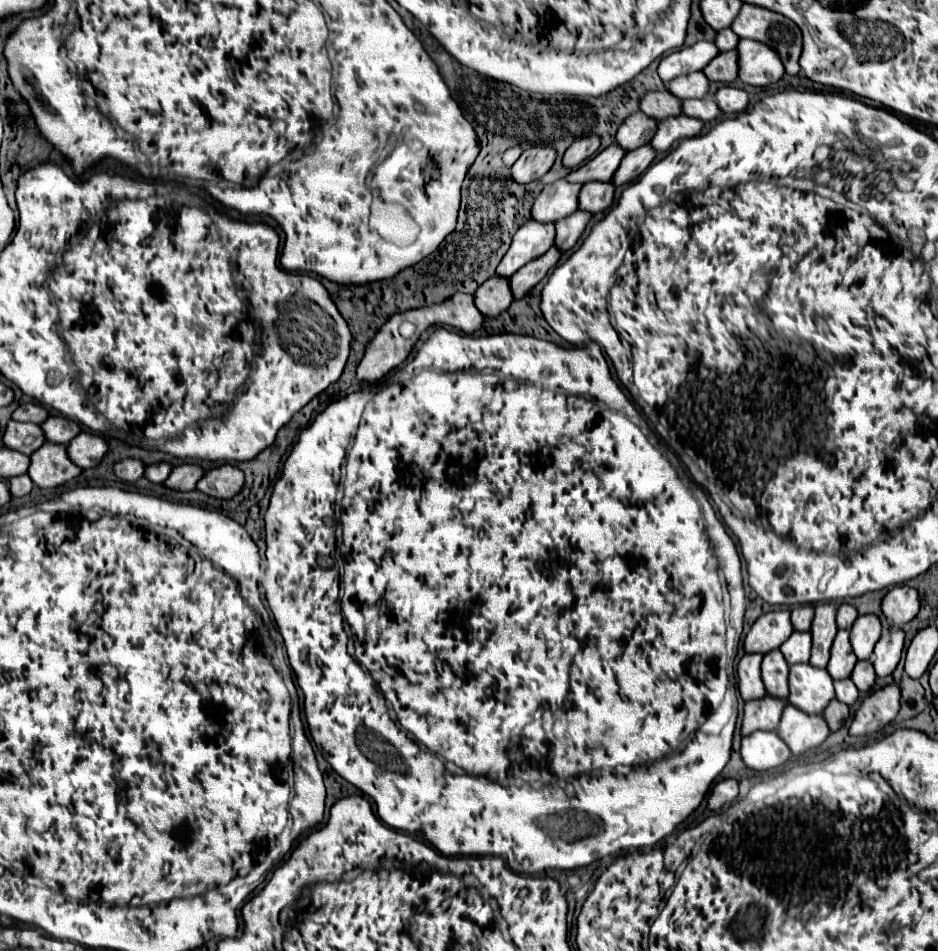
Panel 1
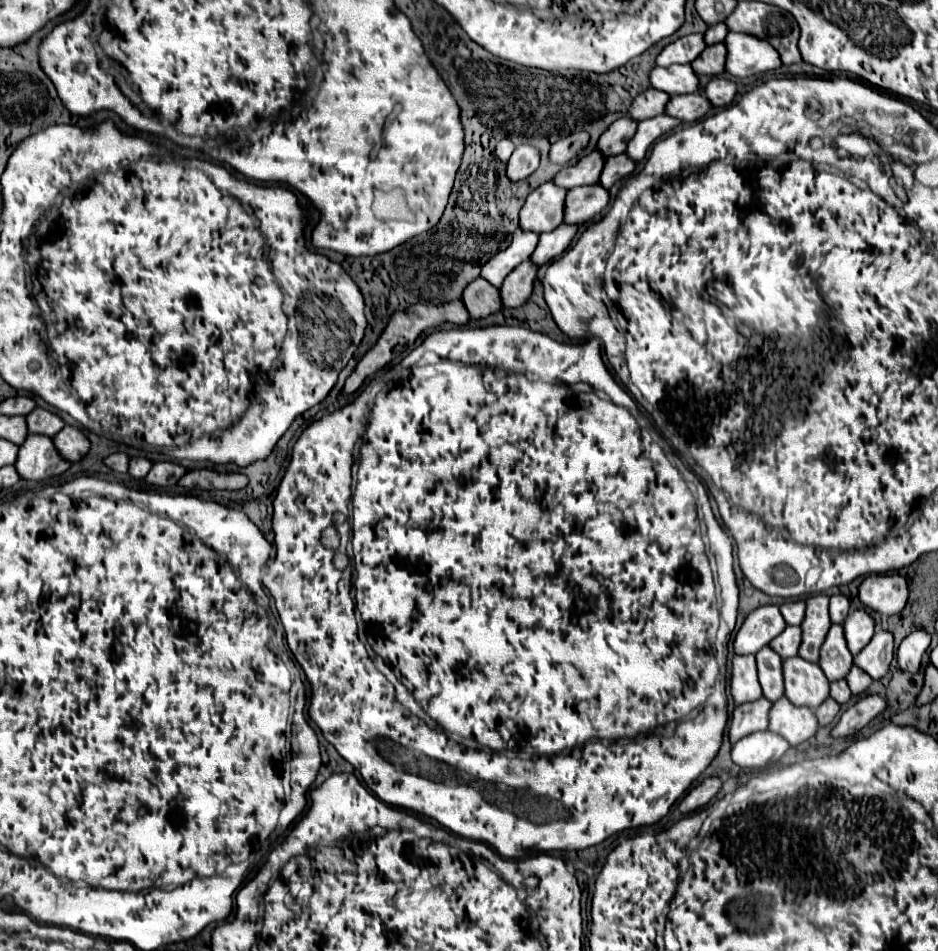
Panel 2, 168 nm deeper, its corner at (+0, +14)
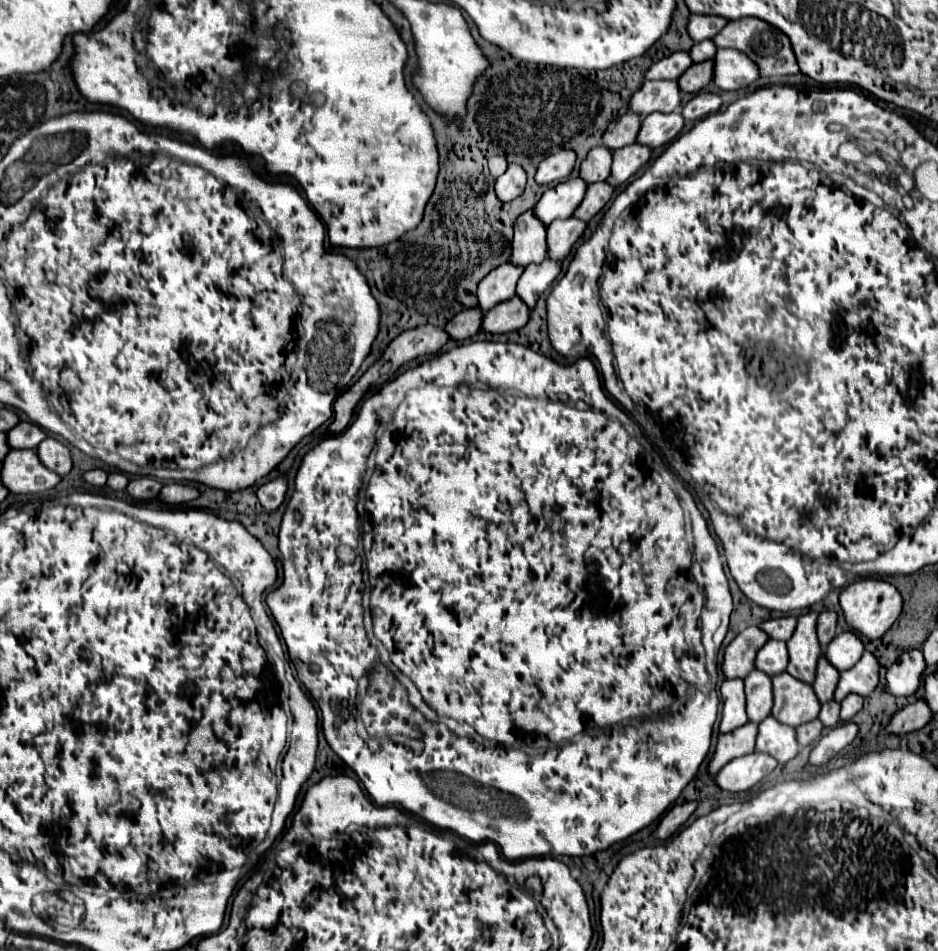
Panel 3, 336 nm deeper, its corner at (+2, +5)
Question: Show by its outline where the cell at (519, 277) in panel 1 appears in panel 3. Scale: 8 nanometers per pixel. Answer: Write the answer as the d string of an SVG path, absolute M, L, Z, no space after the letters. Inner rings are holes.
M514 295L512 299L498 303L498 307L492 307L484 313L482 329L488 333L508 333L524 327L528 323L528 317L528 305L518 295Z

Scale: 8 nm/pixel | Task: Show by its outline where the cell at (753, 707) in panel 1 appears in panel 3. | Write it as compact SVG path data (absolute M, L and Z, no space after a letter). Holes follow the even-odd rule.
M748 721L746 725L742 725L736 731L720 733L716 753L714 753L710 767L708 767L710 775L716 775L728 761L752 753L754 743L756 743L756 735L758 735L758 723L752 723L752 721Z

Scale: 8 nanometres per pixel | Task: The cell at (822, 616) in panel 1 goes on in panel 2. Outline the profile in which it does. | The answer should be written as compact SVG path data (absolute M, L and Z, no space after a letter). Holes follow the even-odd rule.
M814 594L806 598L806 616L800 624L802 628L802 644L798 650L798 656L808 662L818 662L820 646L828 634L828 628L832 626L828 616L828 596L826 594Z

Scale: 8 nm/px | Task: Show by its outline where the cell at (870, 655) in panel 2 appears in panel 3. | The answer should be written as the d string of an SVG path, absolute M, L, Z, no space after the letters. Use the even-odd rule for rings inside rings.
M864 651L862 659L852 669L840 673L840 683L834 693L834 699L842 701L848 693L858 693L866 697L876 689L878 681L880 681L878 657L870 651Z

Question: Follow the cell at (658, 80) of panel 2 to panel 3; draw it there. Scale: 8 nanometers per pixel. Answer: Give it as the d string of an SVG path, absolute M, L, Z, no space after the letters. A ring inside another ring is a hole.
M644 81L640 91L632 95L630 111L646 117L654 111L672 113L682 105L682 91L678 81Z

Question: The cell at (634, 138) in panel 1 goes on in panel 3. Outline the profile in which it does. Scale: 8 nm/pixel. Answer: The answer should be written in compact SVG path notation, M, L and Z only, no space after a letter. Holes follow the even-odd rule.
M594 147L588 157L580 165L580 177L586 179L586 183L596 183L608 179L612 167L612 151L608 147Z

